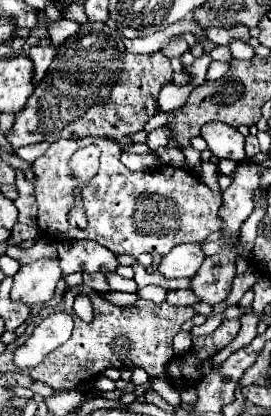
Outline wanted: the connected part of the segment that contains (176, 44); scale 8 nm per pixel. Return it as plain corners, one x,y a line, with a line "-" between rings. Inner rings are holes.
174,37
174,39
170,39
170,43
162,49
162,53
164,53
166,57
180,57
186,49
188,49
186,39
184,39
184,37

